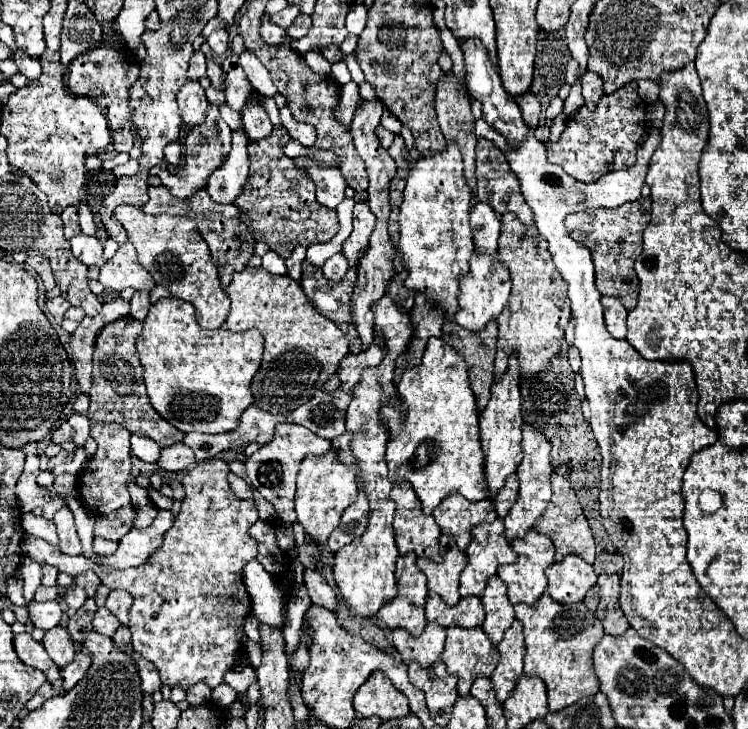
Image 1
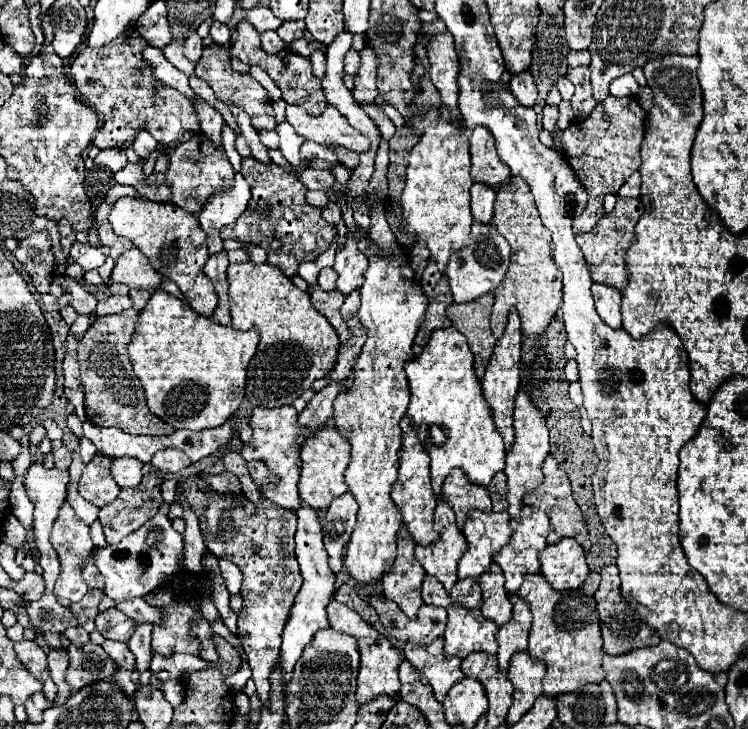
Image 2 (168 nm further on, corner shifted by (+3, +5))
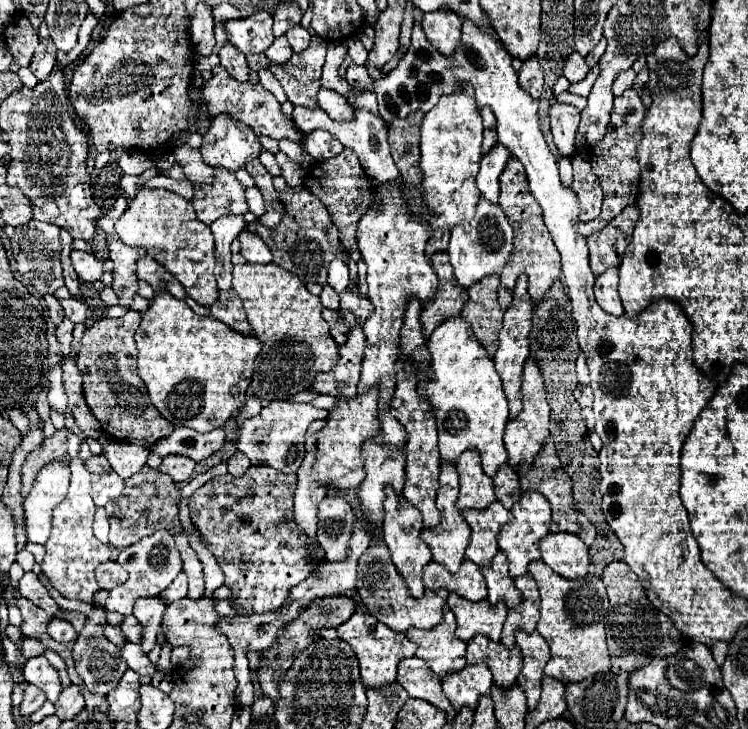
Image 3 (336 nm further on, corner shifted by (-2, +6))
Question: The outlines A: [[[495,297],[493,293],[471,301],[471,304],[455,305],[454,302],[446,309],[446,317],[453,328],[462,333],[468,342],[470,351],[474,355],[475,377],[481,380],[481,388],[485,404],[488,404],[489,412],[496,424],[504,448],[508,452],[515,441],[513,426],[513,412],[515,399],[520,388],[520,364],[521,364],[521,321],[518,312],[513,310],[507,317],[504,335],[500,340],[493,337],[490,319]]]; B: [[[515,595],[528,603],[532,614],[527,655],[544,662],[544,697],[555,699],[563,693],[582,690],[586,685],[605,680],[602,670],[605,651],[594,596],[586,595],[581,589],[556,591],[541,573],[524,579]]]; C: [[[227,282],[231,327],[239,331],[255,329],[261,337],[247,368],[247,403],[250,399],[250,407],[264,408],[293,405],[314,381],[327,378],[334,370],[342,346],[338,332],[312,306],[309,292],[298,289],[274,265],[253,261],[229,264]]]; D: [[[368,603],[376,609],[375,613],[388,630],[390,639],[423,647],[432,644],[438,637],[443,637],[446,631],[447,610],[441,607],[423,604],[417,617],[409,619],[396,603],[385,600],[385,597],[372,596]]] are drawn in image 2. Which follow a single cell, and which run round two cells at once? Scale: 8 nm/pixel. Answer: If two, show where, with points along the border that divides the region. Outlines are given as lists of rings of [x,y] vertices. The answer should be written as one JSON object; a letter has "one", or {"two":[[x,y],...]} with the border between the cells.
{"A":{"two":[[497,340],[489,360],[481,379]]},"B":"one","C":"one","D":"one"}

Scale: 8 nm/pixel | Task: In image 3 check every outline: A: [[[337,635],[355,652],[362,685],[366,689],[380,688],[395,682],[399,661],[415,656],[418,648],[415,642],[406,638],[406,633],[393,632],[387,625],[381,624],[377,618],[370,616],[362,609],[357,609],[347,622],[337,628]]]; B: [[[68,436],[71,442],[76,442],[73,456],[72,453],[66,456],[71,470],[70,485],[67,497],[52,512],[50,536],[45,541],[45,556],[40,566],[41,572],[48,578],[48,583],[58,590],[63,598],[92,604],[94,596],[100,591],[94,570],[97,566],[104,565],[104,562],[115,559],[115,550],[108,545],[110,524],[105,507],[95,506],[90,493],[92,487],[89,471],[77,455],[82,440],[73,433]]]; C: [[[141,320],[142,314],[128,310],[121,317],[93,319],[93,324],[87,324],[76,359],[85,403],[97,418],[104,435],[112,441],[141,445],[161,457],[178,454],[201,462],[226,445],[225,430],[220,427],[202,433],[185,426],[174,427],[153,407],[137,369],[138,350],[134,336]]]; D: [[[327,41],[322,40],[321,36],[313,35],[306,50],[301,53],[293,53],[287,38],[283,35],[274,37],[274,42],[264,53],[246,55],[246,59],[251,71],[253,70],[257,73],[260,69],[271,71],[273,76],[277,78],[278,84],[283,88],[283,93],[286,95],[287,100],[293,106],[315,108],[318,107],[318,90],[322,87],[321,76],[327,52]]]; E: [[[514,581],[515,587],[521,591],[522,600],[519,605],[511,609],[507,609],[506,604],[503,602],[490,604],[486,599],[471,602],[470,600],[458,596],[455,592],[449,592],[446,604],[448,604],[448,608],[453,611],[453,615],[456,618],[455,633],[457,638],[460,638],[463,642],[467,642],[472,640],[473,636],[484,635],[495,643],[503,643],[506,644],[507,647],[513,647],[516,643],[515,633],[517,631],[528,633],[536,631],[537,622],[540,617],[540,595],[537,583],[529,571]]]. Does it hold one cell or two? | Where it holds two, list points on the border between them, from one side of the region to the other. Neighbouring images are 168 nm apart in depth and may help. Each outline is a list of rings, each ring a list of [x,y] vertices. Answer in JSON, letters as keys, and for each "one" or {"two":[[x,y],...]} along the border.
{"A":"one","B":{"two":[[96,507],[93,512],[92,531],[98,539],[107,544]]},"C":{"two":[[174,427],[170,434],[161,437],[149,448]]},"D":{"two":[[264,52],[264,55],[273,63],[284,63],[293,53]]},"E":{"two":[[508,609],[502,623],[499,637],[500,642]]}}

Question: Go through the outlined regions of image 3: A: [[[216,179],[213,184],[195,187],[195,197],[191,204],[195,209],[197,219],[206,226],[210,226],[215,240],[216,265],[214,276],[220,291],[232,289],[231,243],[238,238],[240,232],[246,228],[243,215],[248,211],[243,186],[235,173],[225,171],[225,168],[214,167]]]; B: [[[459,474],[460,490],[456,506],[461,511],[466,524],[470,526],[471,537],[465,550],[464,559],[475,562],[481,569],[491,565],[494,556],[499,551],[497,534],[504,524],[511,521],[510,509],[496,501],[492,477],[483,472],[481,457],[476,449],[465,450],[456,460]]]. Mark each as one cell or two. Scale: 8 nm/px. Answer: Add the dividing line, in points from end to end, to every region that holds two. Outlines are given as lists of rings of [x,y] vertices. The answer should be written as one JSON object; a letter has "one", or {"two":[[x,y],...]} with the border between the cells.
{"A":{"two":[[242,215],[221,215],[209,225]]},"B":{"two":[[495,501],[486,507],[468,507],[461,512]]}}

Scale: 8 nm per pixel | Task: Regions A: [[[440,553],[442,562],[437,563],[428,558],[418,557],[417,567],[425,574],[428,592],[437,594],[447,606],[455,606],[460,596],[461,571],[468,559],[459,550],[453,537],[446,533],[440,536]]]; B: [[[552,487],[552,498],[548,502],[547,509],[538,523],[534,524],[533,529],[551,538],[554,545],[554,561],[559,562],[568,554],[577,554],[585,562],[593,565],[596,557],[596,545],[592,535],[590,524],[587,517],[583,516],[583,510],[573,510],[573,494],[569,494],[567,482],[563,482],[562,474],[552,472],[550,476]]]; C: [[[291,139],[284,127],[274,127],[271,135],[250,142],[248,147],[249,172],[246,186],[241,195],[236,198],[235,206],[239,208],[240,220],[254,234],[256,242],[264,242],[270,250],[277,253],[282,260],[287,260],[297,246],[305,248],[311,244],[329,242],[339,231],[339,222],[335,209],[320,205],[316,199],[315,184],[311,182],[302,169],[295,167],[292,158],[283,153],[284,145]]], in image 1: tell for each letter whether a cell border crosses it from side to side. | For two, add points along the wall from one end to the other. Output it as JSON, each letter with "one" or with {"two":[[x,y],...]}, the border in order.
{"A":"one","B":"one","C":"one"}

